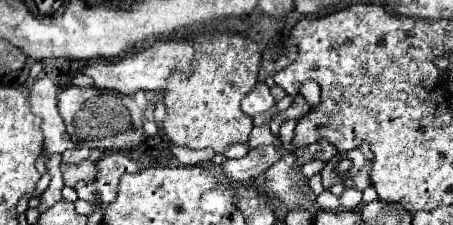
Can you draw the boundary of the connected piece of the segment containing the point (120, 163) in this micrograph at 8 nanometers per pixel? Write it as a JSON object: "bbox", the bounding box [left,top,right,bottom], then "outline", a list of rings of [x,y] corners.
{"bbox":[76,153,140,203],"outline":[[[112,153],[112,155],[106,155],[104,159],[100,159],[96,163],[96,179],[94,183],[76,183],[76,193],[80,199],[88,201],[88,203],[112,203],[116,199],[116,189],[118,189],[118,179],[124,175],[124,173],[136,173],[140,171],[140,167],[120,155],[120,153]]]}

